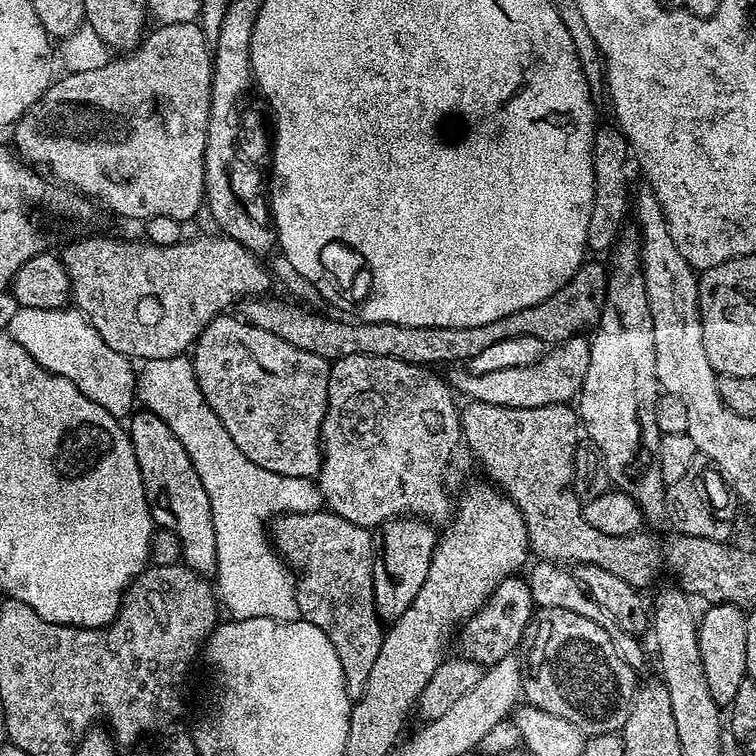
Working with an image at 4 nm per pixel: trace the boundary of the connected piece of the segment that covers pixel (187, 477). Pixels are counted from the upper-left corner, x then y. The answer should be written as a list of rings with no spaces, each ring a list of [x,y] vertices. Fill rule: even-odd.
[[[147,410],[131,413],[126,436],[134,446],[134,458],[138,458],[138,470],[142,474],[153,521],[180,539],[179,559],[186,567],[201,574],[215,573],[216,539],[210,498],[206,486],[202,486],[202,478],[198,478],[198,470],[194,470],[194,462],[190,462],[190,454],[186,454],[186,446],[174,438],[170,426],[166,426],[158,414]]]

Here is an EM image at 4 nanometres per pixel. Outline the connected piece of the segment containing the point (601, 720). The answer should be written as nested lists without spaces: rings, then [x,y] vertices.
[[[546,608],[539,613],[531,636],[528,664],[526,660],[522,668],[523,699],[531,707],[558,714],[558,718],[566,718],[566,722],[574,722],[574,726],[578,726],[578,730],[584,733],[585,737],[611,732],[623,733],[626,718],[630,718],[630,710],[636,697],[638,679],[636,680],[637,673],[633,668],[621,658],[618,650],[614,650],[610,634],[606,634],[606,630],[598,626],[598,622],[582,618],[582,614],[574,614],[565,608]]]

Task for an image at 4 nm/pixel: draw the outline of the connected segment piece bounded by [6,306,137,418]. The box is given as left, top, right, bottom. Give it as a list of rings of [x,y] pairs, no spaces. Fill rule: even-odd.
[[[75,306],[17,307],[6,331],[14,338],[14,342],[18,342],[18,346],[22,346],[22,350],[26,350],[26,354],[30,354],[30,358],[34,358],[34,362],[38,362],[38,366],[74,382],[74,386],[78,386],[86,398],[98,402],[98,406],[102,406],[102,410],[111,416],[124,418],[133,411],[137,403],[137,373],[133,361],[118,354],[118,350],[110,350],[110,346],[102,342],[102,334],[90,326],[88,319]]]

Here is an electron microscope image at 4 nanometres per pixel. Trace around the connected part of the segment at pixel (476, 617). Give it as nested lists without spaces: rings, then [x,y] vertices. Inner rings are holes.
[[[513,574],[488,595],[488,601],[470,619],[465,620],[458,632],[459,655],[473,664],[497,664],[502,658],[513,655],[520,639],[529,631],[534,620],[534,605],[527,579]],[[520,578],[520,580],[519,580]],[[533,612],[533,616],[532,616]]]

